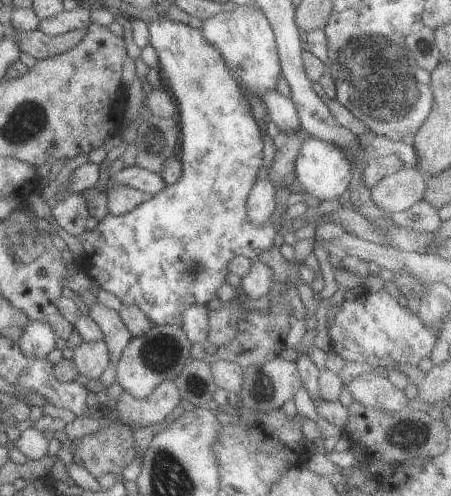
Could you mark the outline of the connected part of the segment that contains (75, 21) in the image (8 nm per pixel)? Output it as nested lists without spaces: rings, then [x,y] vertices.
[[[80,2],[77,8],[61,10],[52,17],[39,20],[37,29],[46,35],[58,35],[71,29],[85,29],[90,22],[89,13],[89,6]]]

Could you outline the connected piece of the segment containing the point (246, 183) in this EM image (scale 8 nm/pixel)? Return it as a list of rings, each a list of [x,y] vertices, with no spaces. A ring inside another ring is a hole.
[[[161,15],[157,20],[151,20],[146,23],[148,30],[148,43],[153,47],[157,55],[157,67],[161,78],[162,86],[165,88],[174,104],[176,106],[176,120],[178,124],[180,140],[176,149],[176,155],[182,166],[181,176],[170,185],[165,185],[163,190],[160,190],[157,194],[154,194],[149,200],[139,203],[135,208],[130,211],[124,212],[120,215],[110,215],[107,213],[101,220],[98,221],[97,225],[90,231],[84,231],[80,236],[80,242],[82,244],[83,251],[82,256],[85,256],[87,264],[91,268],[85,268],[87,274],[91,274],[89,278],[97,282],[96,288],[106,290],[116,296],[122,305],[135,305],[145,316],[152,322],[153,325],[175,325],[180,327],[182,323],[182,312],[190,307],[192,304],[205,305],[212,298],[217,297],[217,289],[225,284],[225,276],[227,276],[228,262],[237,255],[242,257],[249,257],[250,259],[255,258],[261,251],[264,251],[267,247],[271,247],[272,240],[275,234],[289,232],[293,234],[297,229],[301,228],[303,224],[307,224],[311,219],[318,219],[326,213],[332,213],[341,206],[341,198],[331,199],[328,201],[320,201],[319,204],[314,208],[307,208],[303,215],[299,218],[295,218],[291,221],[283,221],[282,216],[276,222],[269,220],[265,221],[261,226],[253,226],[247,222],[245,216],[245,203],[250,188],[254,185],[255,174],[261,165],[261,148],[262,148],[262,134],[257,127],[257,124],[253,121],[253,117],[250,114],[250,108],[248,102],[245,100],[240,86],[233,80],[232,74],[227,70],[219,51],[211,46],[201,36],[200,29],[191,28],[186,24],[177,23],[172,21],[164,20]]]

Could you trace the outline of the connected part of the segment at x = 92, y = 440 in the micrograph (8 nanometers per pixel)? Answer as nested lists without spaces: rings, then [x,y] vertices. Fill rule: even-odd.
[[[110,418],[109,422],[103,427],[92,432],[84,434],[79,442],[72,440],[70,452],[72,454],[73,464],[79,463],[93,477],[98,477],[101,474],[110,473],[119,476],[121,471],[127,464],[136,457],[133,449],[133,437],[131,428],[119,421],[113,421]]]

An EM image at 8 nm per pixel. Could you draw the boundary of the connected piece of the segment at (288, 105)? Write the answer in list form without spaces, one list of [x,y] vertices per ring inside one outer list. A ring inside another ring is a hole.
[[[270,90],[264,92],[260,100],[266,106],[270,121],[277,126],[280,132],[292,135],[301,130],[295,107],[288,98],[278,94],[275,90]]]

